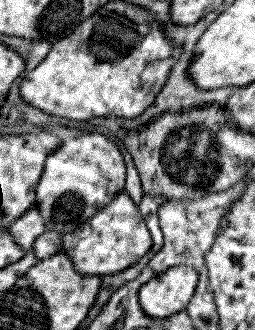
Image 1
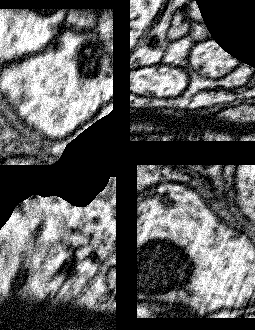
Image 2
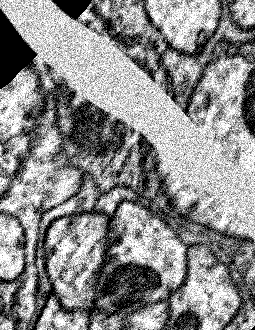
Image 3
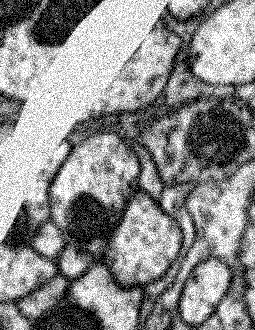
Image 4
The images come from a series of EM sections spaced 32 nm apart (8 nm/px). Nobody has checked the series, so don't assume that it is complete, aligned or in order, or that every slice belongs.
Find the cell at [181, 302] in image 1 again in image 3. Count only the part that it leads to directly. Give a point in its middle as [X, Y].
[3, 252]

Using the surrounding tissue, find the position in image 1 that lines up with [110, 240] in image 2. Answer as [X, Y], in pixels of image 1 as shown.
[219, 297]

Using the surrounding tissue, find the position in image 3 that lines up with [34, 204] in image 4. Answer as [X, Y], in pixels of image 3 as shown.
[184, 301]

